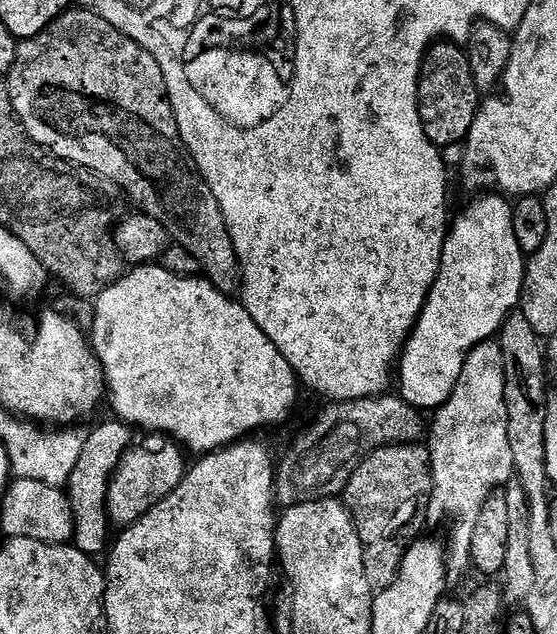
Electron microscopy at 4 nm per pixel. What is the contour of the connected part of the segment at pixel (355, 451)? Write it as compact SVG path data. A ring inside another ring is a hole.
M393 393L377 396L376 399L356 399L346 403L330 402L317 415L317 420L290 445L285 456L275 463L273 493L282 508L303 505L307 501L323 501L344 496L345 486L351 481L355 469L372 451L394 443L416 443L426 434L426 424L421 424L422 412L403 398Z

